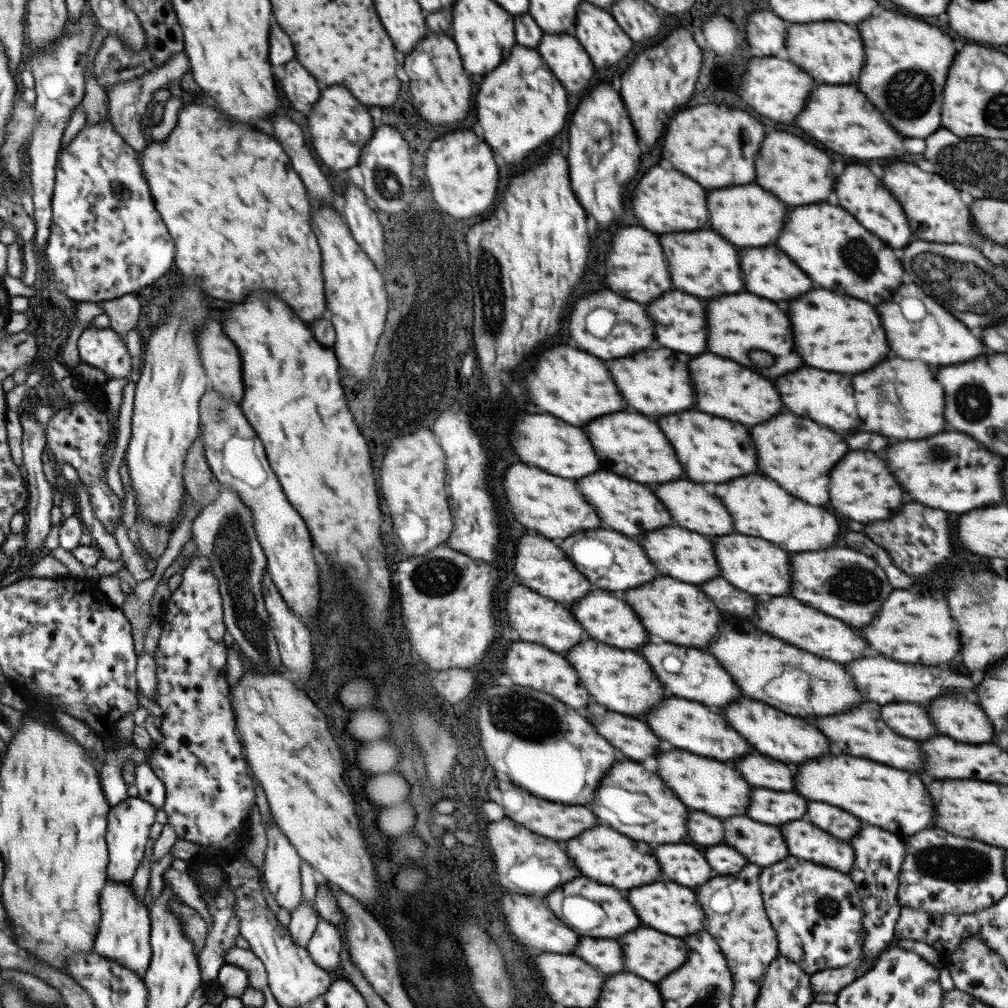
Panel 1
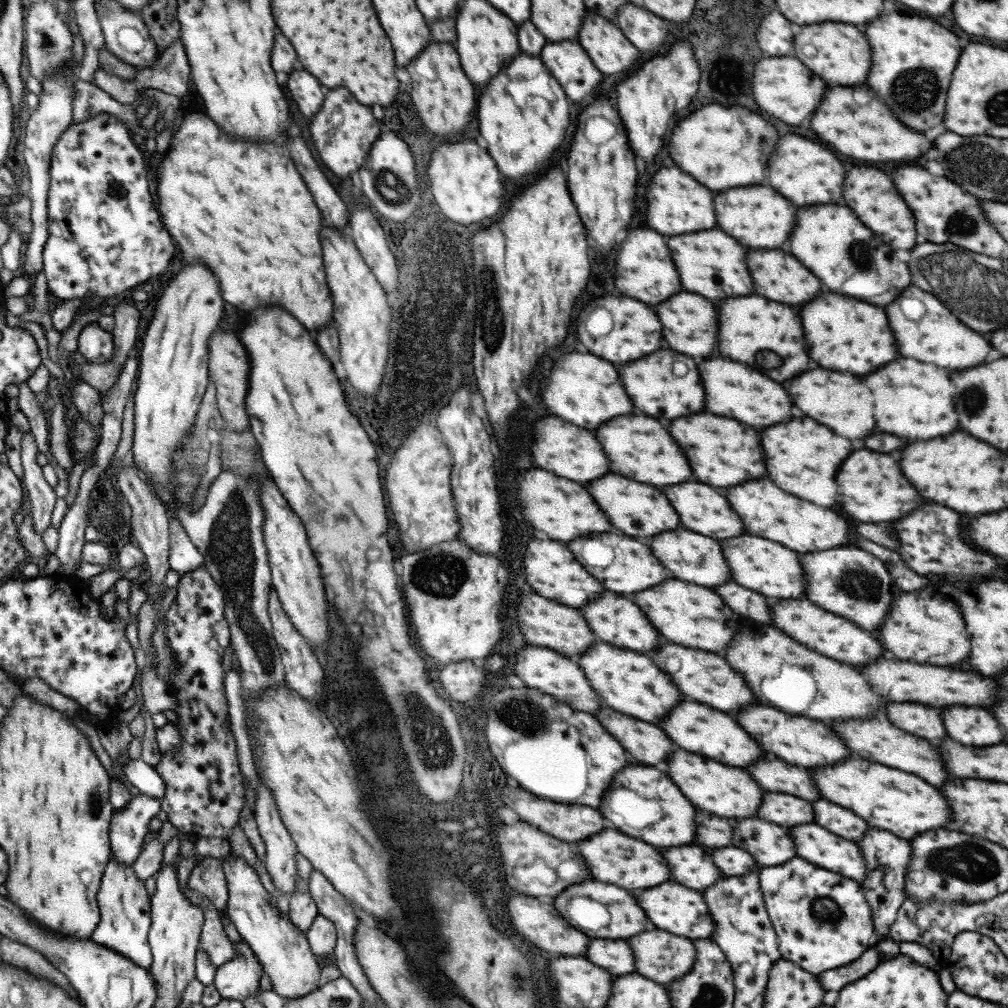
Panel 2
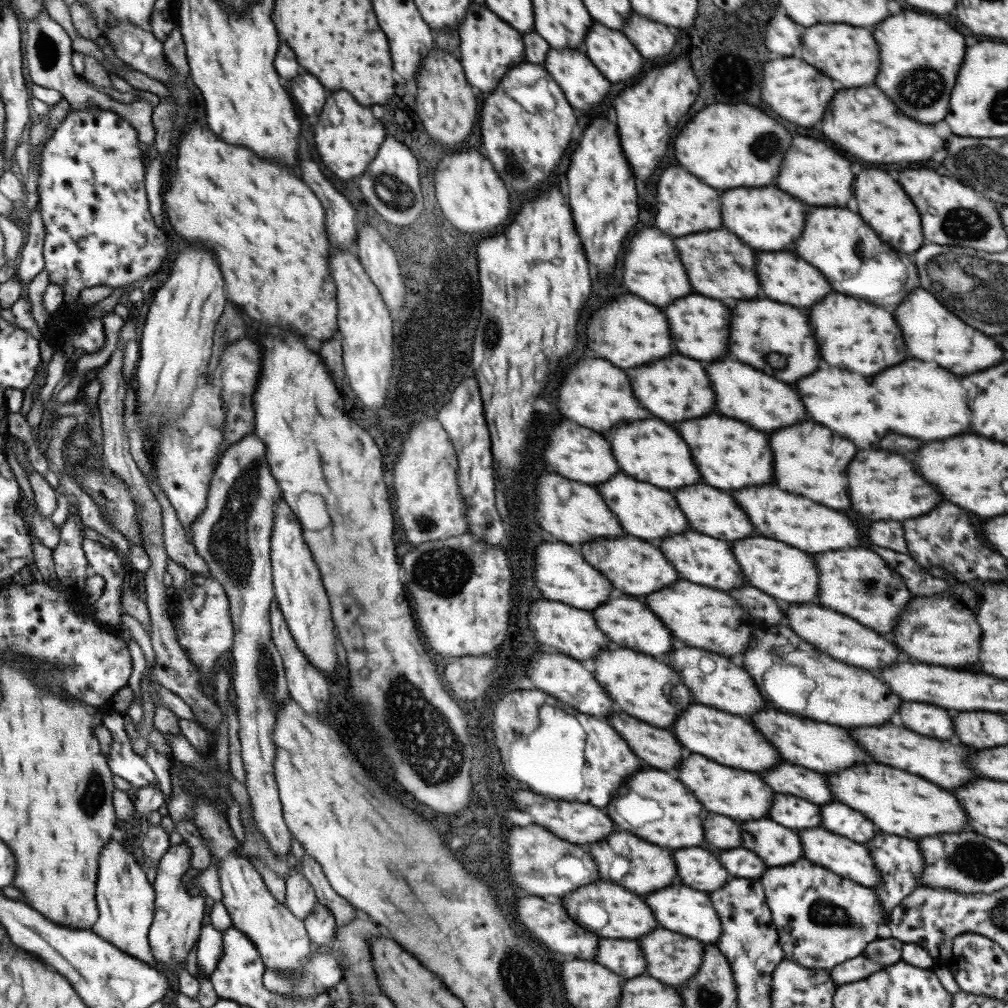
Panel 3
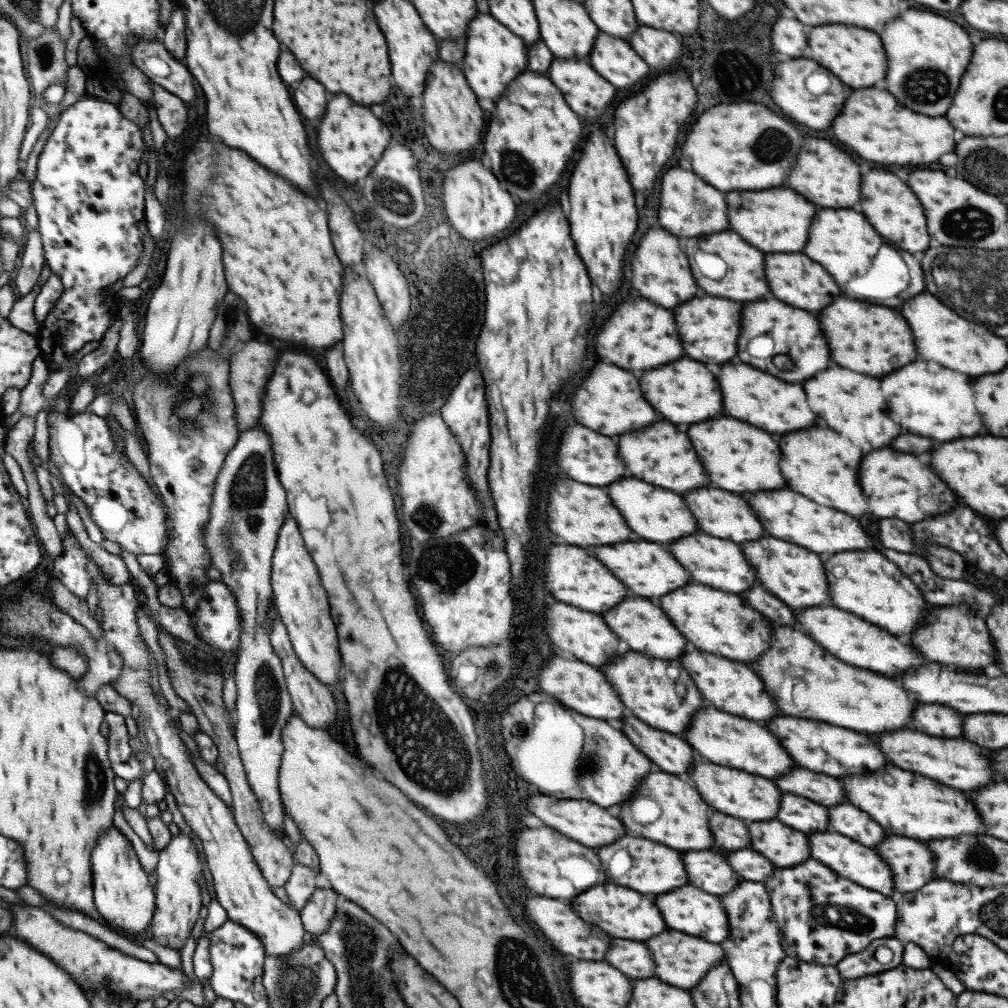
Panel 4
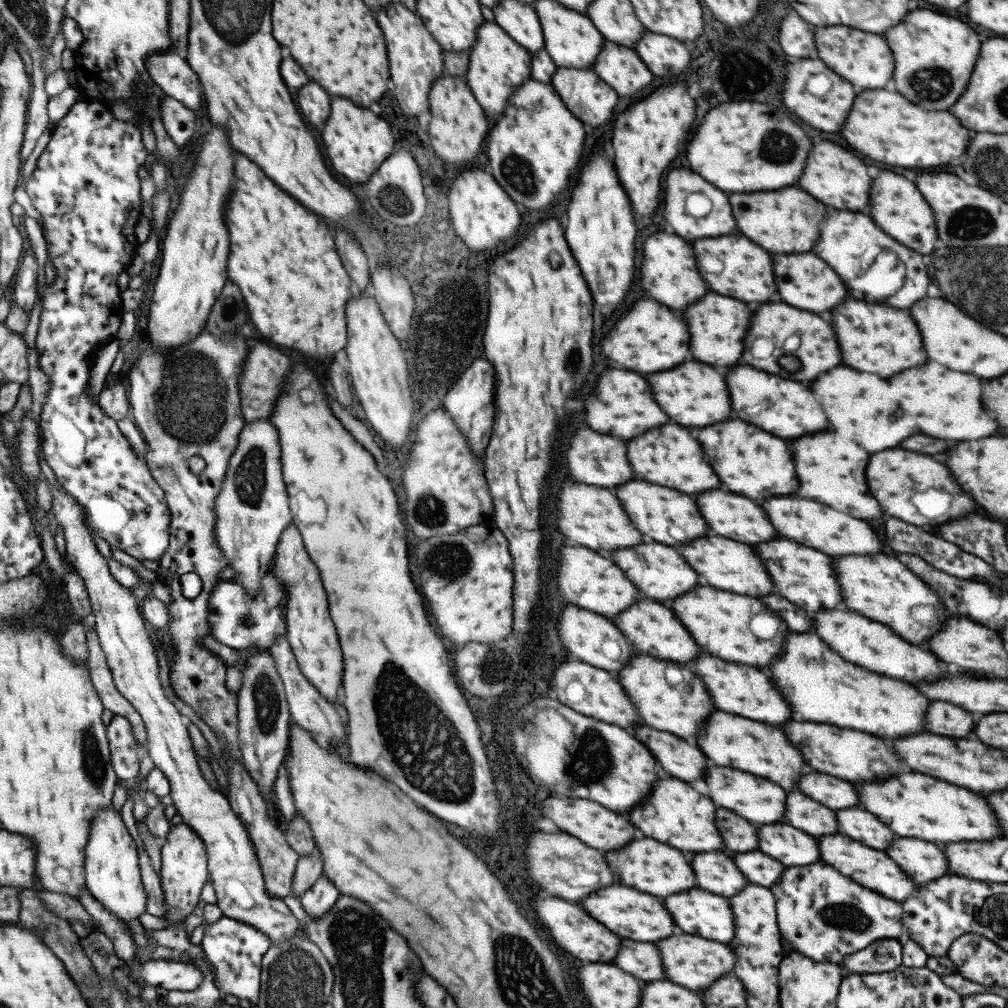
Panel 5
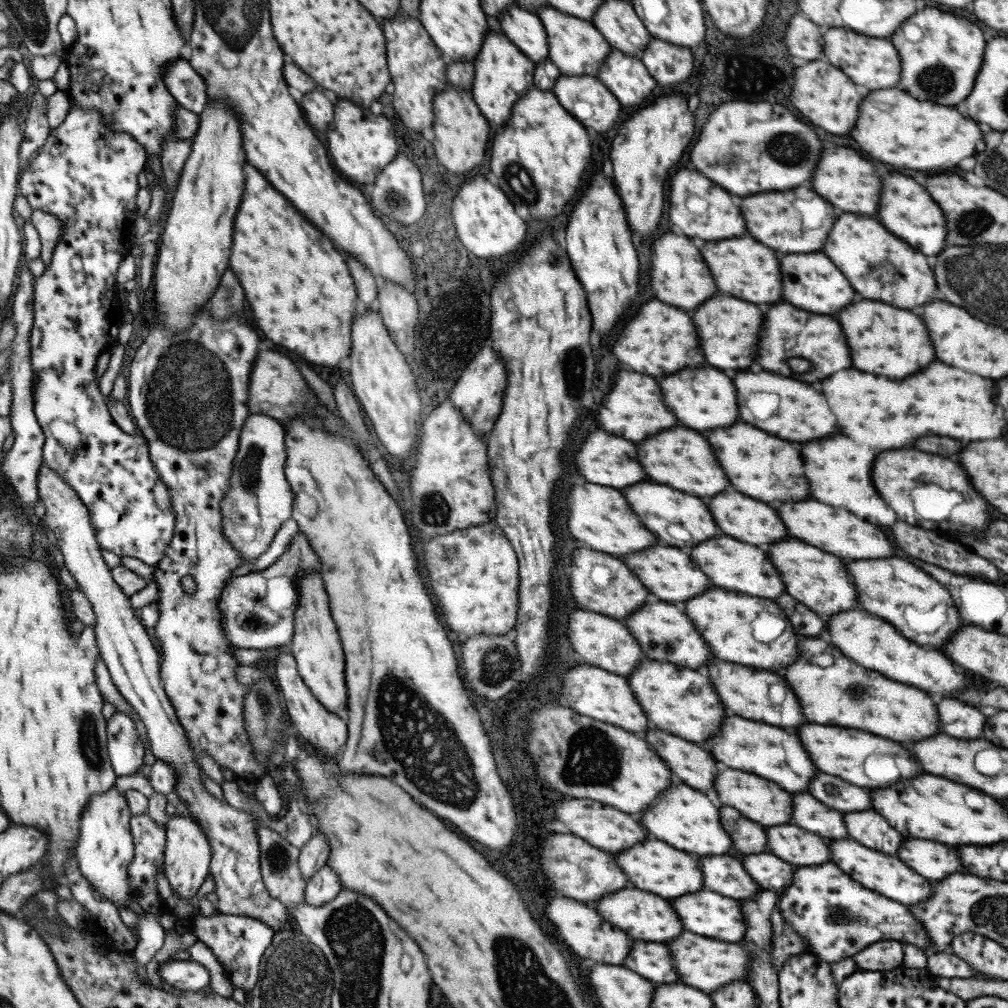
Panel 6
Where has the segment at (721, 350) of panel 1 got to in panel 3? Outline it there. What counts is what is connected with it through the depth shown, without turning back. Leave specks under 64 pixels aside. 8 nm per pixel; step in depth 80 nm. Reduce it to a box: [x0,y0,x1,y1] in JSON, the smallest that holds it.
[729,300,819,382]

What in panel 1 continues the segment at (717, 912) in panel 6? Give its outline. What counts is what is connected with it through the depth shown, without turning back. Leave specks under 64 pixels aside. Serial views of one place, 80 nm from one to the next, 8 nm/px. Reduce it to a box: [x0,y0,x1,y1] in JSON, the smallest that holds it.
[627,882,704,936]

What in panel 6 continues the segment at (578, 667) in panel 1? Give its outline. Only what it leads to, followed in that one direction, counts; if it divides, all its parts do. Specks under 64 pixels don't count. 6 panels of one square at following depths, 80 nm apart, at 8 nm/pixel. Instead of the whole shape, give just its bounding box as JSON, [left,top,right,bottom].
[627,660,723,742]

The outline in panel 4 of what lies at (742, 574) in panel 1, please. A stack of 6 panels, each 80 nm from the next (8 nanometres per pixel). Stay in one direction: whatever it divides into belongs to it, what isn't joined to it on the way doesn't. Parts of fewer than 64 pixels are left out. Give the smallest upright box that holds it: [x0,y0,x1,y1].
[743,538,828,610]

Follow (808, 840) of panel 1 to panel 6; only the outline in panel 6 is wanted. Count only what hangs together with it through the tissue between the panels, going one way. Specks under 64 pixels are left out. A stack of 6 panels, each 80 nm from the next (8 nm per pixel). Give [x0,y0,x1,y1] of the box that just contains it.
[829,840,933,906]

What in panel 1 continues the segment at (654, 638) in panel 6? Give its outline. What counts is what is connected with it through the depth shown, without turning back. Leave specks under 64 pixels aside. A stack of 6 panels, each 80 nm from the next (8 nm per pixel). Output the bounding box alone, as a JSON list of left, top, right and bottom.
[569,590,647,650]

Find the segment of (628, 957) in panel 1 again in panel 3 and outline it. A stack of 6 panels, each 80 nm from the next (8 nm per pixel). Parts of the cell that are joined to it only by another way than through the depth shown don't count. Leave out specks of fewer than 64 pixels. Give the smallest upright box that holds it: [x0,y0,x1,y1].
[637,928,704,987]

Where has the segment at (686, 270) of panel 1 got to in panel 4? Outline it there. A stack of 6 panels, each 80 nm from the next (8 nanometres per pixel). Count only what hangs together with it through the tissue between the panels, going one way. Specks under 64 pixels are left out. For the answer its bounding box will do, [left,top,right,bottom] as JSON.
[685,232,769,300]

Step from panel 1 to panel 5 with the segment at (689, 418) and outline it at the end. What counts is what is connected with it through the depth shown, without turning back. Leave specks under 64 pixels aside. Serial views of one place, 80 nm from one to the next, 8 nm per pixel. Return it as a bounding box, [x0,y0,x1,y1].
[695,420,797,498]

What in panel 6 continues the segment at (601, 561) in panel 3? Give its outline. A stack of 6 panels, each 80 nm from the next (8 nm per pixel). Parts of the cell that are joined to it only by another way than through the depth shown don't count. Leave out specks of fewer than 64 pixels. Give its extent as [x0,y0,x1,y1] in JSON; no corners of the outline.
[621,546,709,602]

